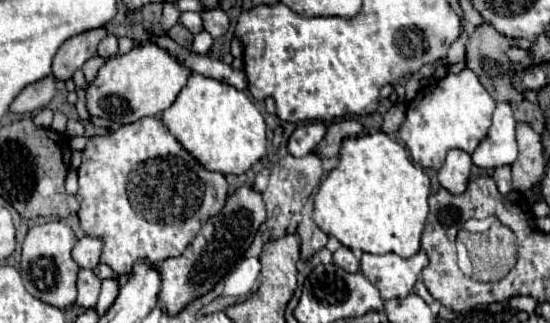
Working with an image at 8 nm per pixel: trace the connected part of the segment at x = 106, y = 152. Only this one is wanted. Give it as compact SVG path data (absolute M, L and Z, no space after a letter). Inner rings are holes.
M142 118L138 122L132 122L132 124L126 124L122 126L120 130L116 130L114 134L104 134L104 136L92 136L88 138L88 144L86 148L82 150L82 166L78 168L78 182L80 182L80 188L76 192L76 200L80 202L80 210L78 210L78 218L80 218L80 228L88 234L88 236L96 236L104 242L104 250L102 250L102 256L100 256L100 262L108 264L118 276L120 274L128 274L132 270L132 264L136 260L148 260L152 264L160 262L160 260L166 260L170 256L180 256L186 246L196 238L196 234L200 232L200 228L214 216L222 210L224 206L224 200L228 196L228 184L226 184L226 178L220 174L220 172L210 172L206 170L188 150L182 148L182 144L174 138L174 134L166 128L166 124L162 122L162 118Z

